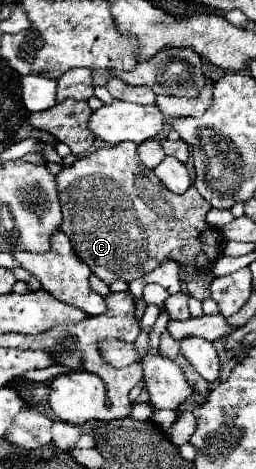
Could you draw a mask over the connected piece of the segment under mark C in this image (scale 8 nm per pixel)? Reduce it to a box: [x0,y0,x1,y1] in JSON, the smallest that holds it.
[57,142,221,300]

